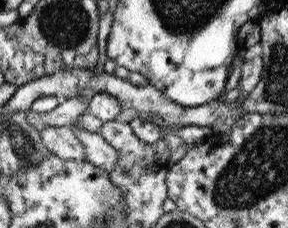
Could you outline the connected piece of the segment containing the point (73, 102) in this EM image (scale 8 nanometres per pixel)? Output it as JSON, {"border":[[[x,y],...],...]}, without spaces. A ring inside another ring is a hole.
{"border":[[[88,95],[82,100],[76,97],[63,98],[51,112],[37,114],[29,110],[26,111],[26,123],[30,123],[30,126],[37,131],[44,125],[70,127],[71,123],[76,122],[80,115],[87,112],[88,106]]]}

